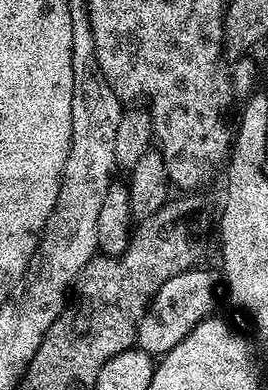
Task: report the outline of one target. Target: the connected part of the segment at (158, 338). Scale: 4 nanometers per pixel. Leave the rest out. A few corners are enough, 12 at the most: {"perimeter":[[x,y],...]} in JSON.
{"perimeter":[[169,277],[139,323],[135,347],[168,355],[212,314],[215,279]]}

